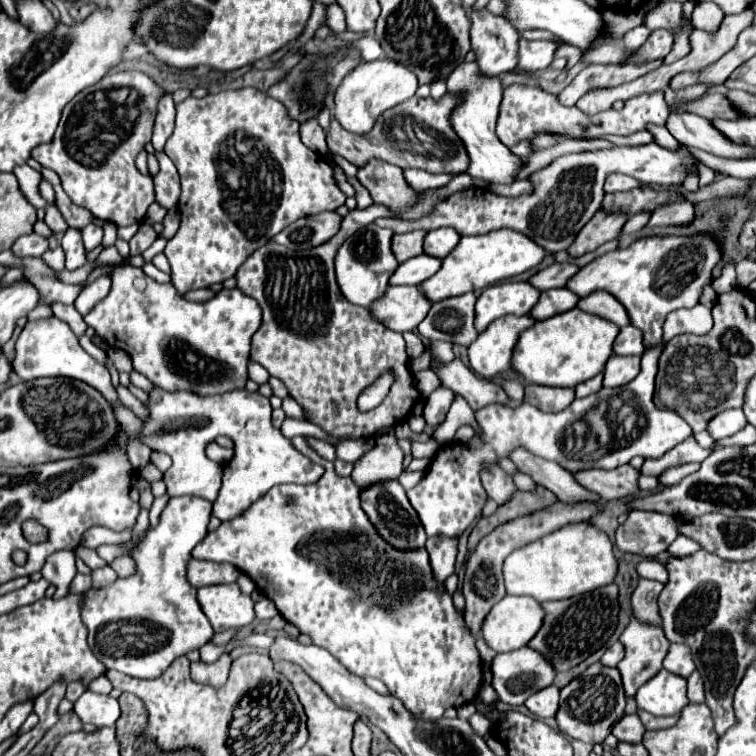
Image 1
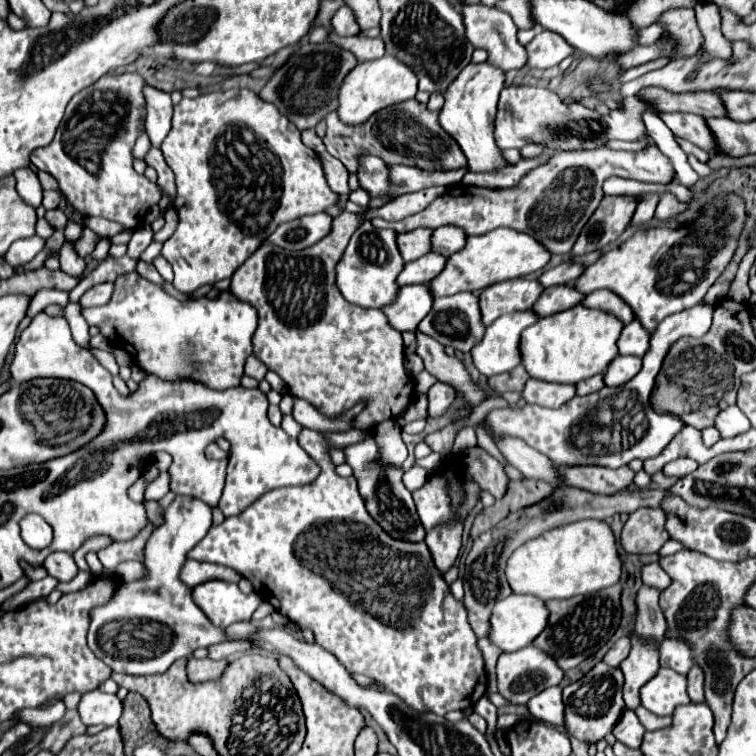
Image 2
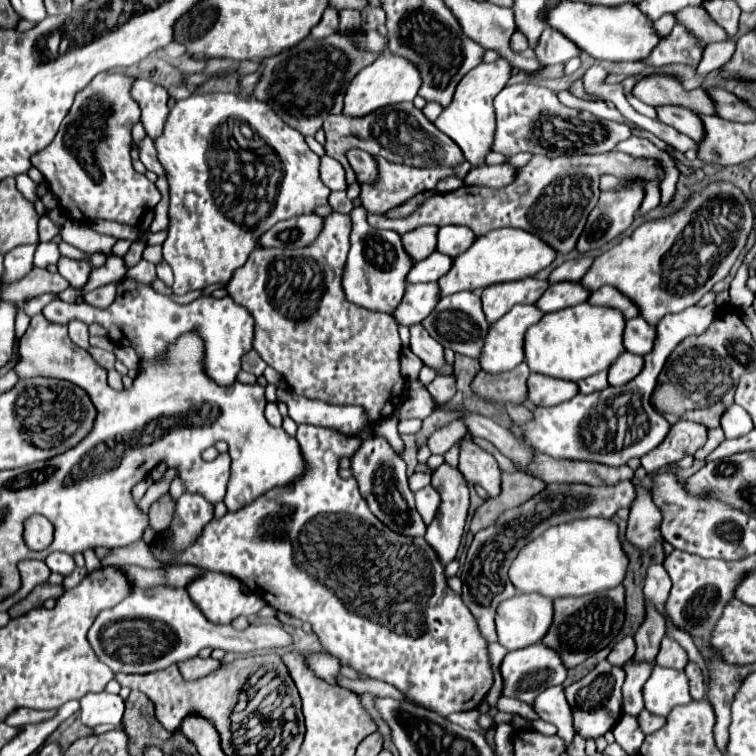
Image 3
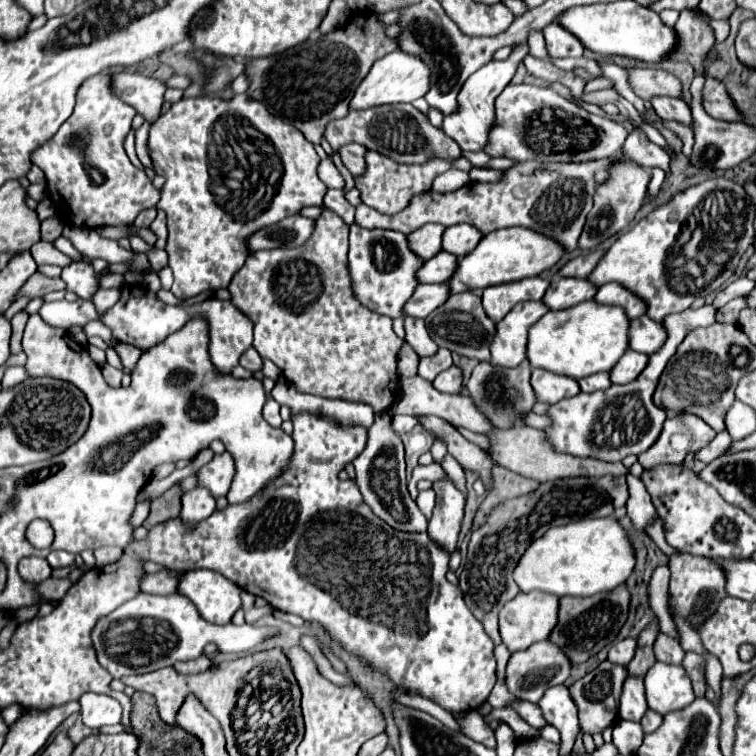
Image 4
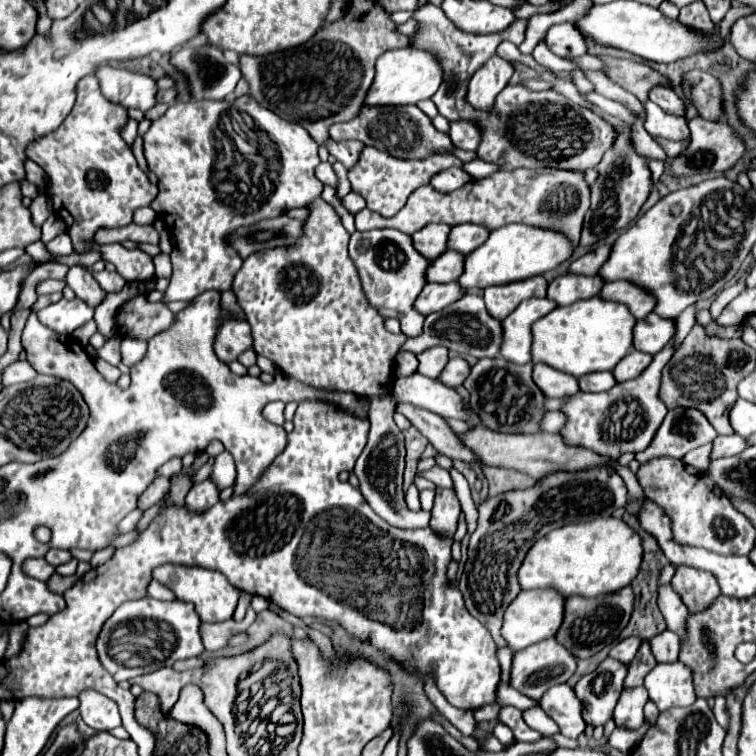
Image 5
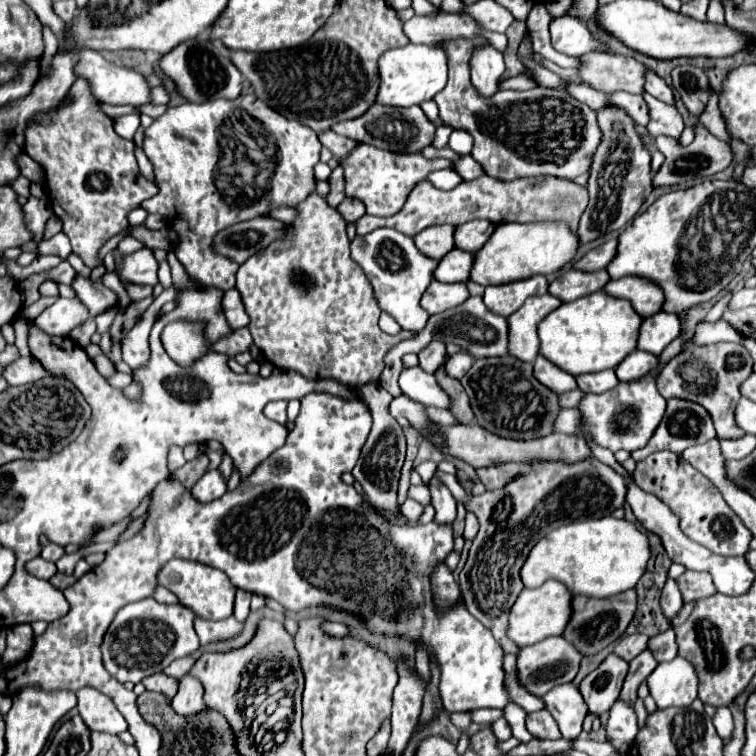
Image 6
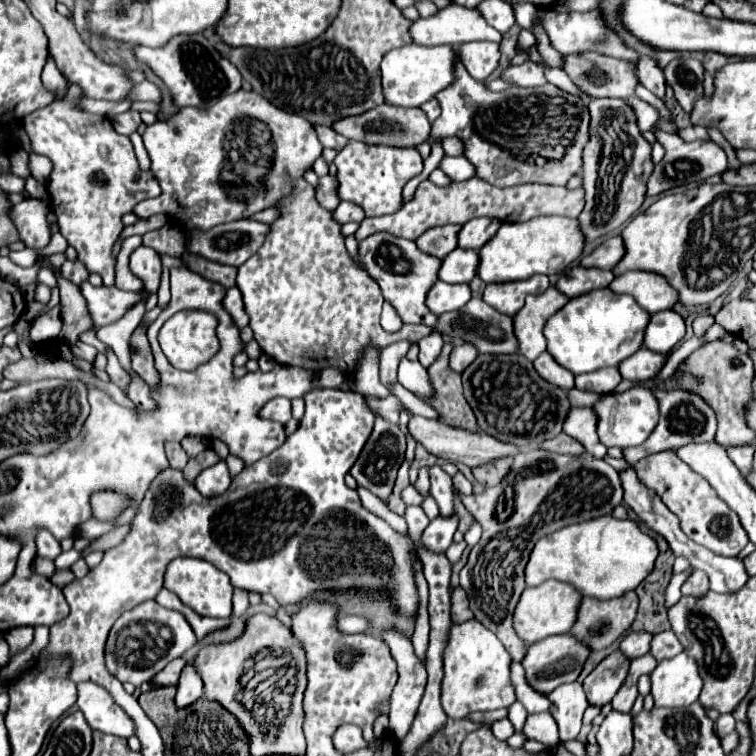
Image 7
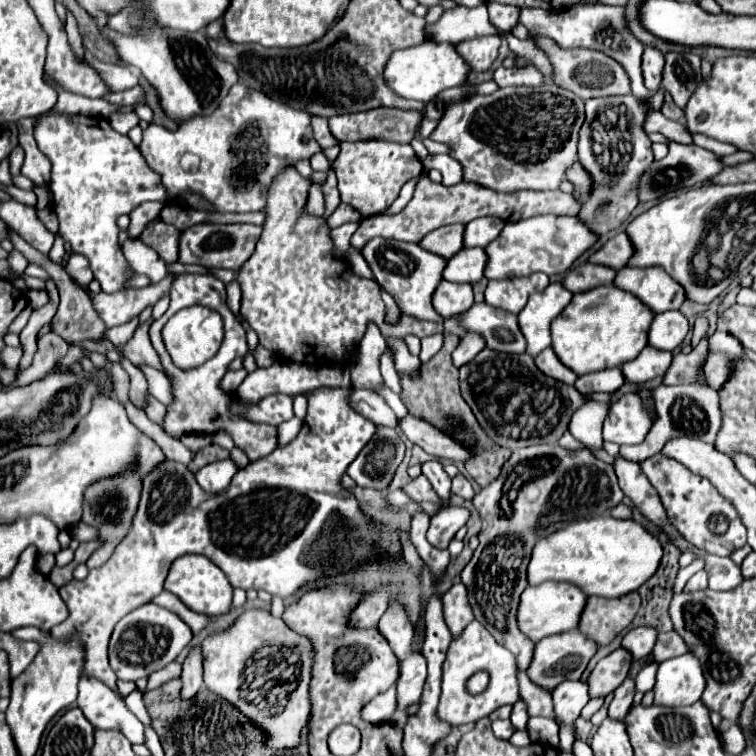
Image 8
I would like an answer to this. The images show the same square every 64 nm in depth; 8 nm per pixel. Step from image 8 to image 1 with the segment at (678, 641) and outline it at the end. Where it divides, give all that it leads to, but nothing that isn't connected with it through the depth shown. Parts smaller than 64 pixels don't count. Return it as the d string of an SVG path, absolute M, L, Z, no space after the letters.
M672 644L670 652L668 652L666 660L664 660L664 668L668 672L672 672L672 674L688 678L696 670L692 654L690 654L690 648L684 646L684 644Z

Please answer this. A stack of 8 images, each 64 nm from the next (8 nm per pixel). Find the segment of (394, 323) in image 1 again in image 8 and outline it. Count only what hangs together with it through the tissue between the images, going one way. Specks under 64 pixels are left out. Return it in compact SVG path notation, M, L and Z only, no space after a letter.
M442 280L432 296L432 306L442 318L450 318L456 316L458 312L466 312L470 304L474 304L470 284L454 284Z

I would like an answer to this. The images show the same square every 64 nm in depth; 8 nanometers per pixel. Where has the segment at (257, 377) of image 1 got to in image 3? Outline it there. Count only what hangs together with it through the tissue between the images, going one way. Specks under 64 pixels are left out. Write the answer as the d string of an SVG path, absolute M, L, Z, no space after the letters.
M250 350L250 352L242 358L242 370L244 370L244 372L252 372L254 376L262 376L264 370L266 370L266 364L260 360L260 356L258 356L254 350Z

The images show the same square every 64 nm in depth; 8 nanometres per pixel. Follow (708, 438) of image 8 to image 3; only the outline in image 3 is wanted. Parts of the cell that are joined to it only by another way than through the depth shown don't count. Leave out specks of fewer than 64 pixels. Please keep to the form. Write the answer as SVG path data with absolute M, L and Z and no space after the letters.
M680 420L672 426L670 436L666 438L666 442L660 444L660 448L656 448L654 452L646 454L642 460L642 466L648 474L660 470L662 466L668 466L680 458L684 458L686 454L694 456L706 442L706 428L692 424L690 420Z

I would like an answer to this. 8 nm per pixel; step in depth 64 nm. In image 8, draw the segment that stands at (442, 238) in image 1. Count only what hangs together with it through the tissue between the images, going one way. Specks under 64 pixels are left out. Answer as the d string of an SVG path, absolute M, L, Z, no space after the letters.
M486 216L486 218L476 218L472 222L466 224L464 230L464 246L472 248L472 246L480 246L486 248L504 228L504 220Z

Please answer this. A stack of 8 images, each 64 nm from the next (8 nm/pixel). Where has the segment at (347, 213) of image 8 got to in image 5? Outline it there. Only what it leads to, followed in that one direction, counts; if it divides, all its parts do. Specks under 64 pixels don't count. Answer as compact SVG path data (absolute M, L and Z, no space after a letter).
M350 192L350 194L348 194L348 198L352 198L352 200L344 200L344 198L342 198L342 204L344 204L344 206L346 206L346 210L350 210L352 214L356 214L358 210L362 210L362 208L366 206L366 204L364 204L364 200L362 200L356 192Z

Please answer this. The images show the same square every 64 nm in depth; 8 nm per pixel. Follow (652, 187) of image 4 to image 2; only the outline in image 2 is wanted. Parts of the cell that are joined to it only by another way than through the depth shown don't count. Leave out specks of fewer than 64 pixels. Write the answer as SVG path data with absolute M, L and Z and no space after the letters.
M646 194L646 196L642 196L642 200L640 200L640 204L638 204L638 208L636 208L634 216L632 216L630 226L640 226L640 224L650 222L652 216L654 216L654 210L656 210L656 204L658 204L658 198L660 198L658 194Z

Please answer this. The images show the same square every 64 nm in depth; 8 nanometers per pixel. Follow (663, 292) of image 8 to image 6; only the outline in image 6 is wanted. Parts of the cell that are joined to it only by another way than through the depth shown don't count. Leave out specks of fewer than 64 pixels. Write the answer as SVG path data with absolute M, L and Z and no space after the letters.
M632 276L610 280L604 286L604 292L614 298L630 300L632 308L642 316L652 316L662 306L662 290L656 284L650 284L648 280L638 280Z

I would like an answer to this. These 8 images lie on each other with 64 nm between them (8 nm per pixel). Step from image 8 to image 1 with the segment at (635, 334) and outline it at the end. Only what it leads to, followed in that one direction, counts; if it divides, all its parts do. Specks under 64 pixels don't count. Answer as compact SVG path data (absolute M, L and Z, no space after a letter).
M572 308L564 314L536 322L520 334L514 346L512 370L518 372L526 384L574 388L604 370L606 360L612 356L612 344L618 332L620 328L608 320L590 316L580 308Z

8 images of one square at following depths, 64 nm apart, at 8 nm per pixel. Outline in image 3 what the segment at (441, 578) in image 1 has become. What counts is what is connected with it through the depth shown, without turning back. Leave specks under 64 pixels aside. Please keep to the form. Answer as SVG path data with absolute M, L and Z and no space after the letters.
M442 464L440 468L434 470L432 484L434 484L434 488L438 488L438 492L442 496L442 514L438 514L438 520L434 520L434 524L428 526L428 532L424 538L434 548L434 552L438 554L438 560L446 566L456 558L456 552L460 548L460 540L462 540L462 532L464 532L464 520L466 520L468 504L470 504L470 490L468 490L464 476L448 464Z

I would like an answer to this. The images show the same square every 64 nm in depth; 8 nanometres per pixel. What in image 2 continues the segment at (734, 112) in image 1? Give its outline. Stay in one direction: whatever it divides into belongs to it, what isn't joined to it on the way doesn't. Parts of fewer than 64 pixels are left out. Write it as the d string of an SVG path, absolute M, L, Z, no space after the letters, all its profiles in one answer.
M646 88L646 92L640 92L638 96L650 100L650 104L654 104L654 108L662 112L692 112L704 118L726 116L726 108L718 92L694 92L686 96L670 96L670 92L662 92L662 88Z

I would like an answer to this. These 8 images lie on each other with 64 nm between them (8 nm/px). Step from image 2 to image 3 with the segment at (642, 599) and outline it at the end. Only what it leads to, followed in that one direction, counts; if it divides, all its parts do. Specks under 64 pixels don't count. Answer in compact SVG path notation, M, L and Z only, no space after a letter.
M646 600L646 616L640 628L634 634L636 640L636 658L638 660L654 660L660 648L660 640L666 636L666 618L654 608L650 600Z

